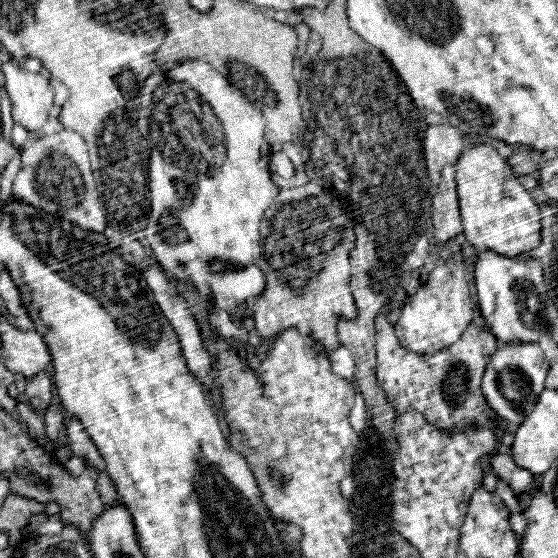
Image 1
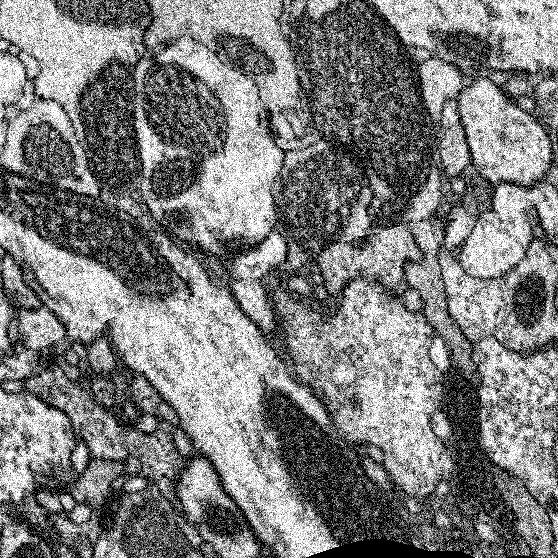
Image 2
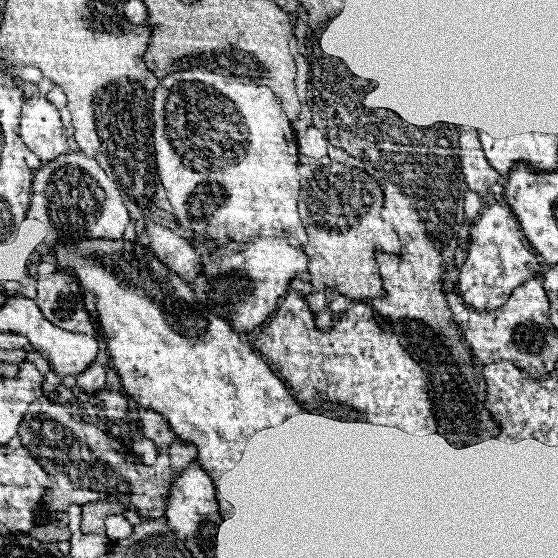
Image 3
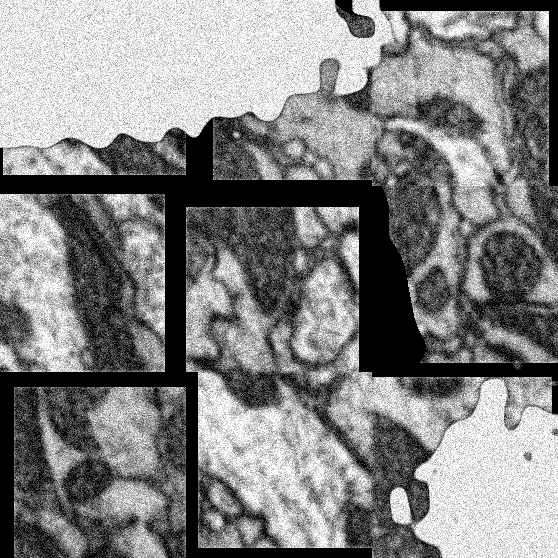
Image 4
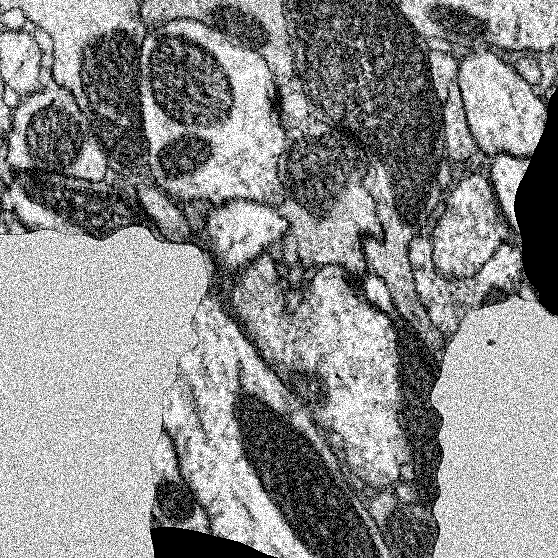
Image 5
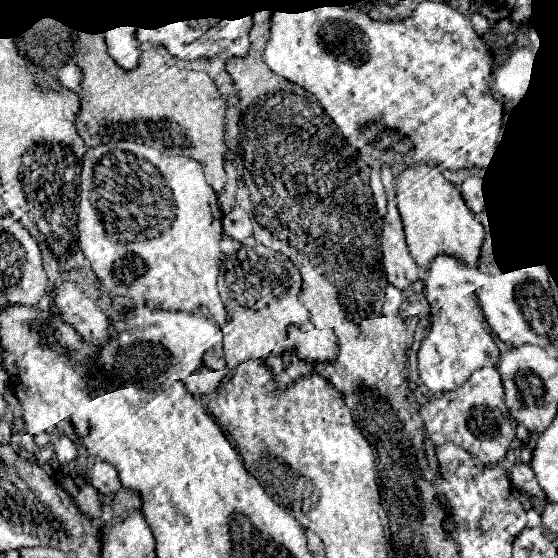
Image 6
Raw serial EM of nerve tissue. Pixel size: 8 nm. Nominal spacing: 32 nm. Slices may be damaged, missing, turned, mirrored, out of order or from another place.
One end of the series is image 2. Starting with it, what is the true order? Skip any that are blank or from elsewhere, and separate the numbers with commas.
2, 1, 5, 4, 3, 6

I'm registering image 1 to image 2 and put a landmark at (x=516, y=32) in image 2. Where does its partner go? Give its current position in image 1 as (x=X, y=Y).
(x=528, y=109)

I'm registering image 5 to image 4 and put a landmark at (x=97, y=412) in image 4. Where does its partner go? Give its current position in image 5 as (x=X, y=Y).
(x=219, y=129)

